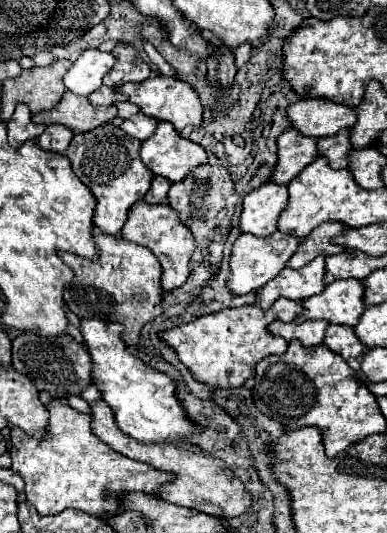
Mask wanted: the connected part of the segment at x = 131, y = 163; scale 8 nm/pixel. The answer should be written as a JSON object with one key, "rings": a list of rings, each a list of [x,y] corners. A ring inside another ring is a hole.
{"rings":[[[106,123],[102,127],[96,127],[94,131],[76,133],[70,147],[66,149],[66,155],[72,161],[72,169],[74,169],[76,177],[98,199],[96,213],[94,213],[94,225],[102,233],[116,235],[122,229],[122,225],[126,223],[128,209],[136,201],[140,201],[146,195],[146,191],[150,189],[154,175],[150,175],[150,169],[144,167],[144,163],[140,159],[140,147],[142,147],[142,143],[138,139],[120,131],[120,127]]]}

